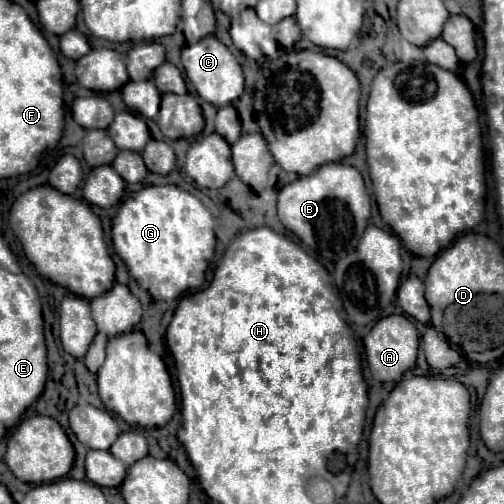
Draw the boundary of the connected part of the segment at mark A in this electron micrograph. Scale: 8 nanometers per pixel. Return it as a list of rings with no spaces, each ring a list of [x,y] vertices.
[[[391,314],[387,318],[381,318],[371,332],[365,336],[365,354],[367,364],[375,380],[379,382],[397,382],[401,376],[415,366],[417,360],[417,348],[419,348],[420,334],[417,328],[403,316],[403,314]]]

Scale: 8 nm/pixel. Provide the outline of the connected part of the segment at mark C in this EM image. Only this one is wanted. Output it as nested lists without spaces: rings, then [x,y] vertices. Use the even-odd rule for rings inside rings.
[[[205,36],[197,44],[185,46],[181,52],[181,62],[187,78],[191,80],[197,94],[205,102],[219,108],[231,104],[243,94],[243,82],[245,82],[243,70],[235,60],[235,56],[229,52],[229,48],[223,42],[219,42],[215,36]]]

